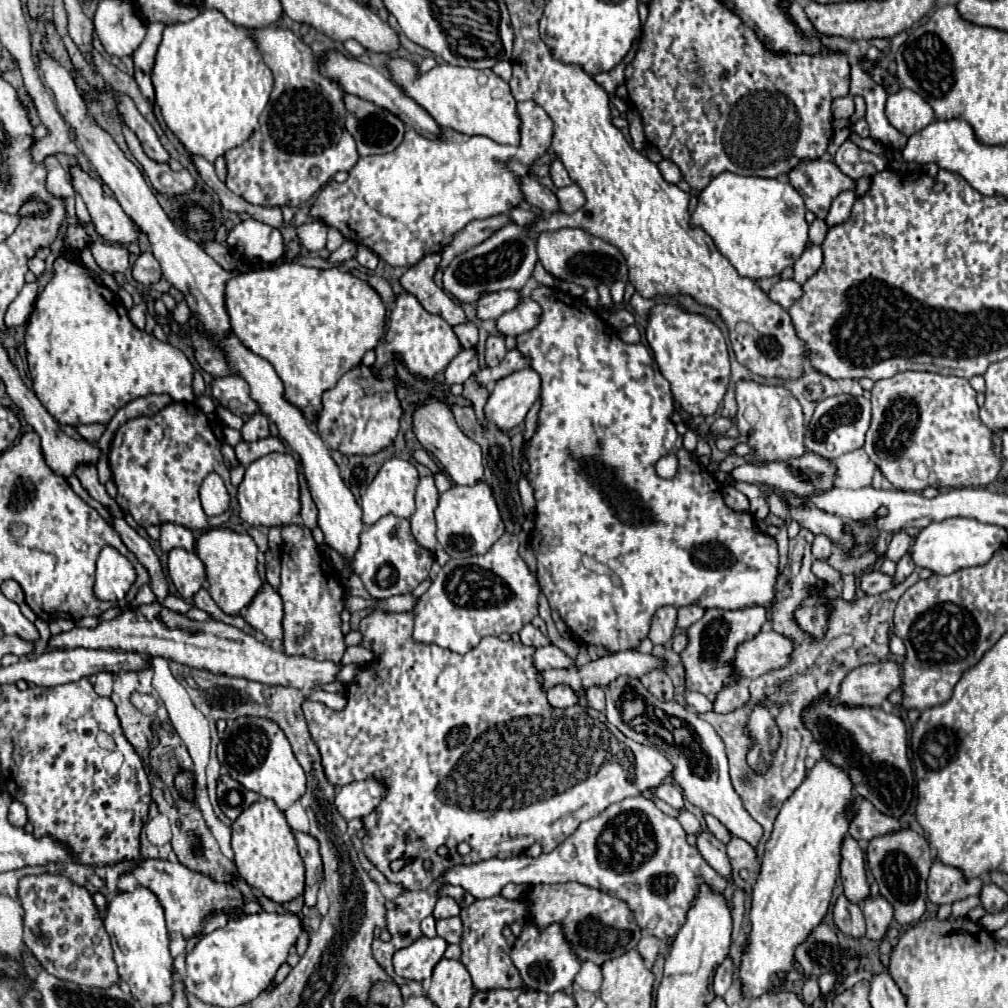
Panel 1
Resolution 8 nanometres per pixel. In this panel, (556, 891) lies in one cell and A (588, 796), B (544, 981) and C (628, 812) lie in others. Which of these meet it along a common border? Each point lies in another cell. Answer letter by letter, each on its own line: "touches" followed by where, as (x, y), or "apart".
A: apart
B: touches (563, 933)
C: touches (601, 891)

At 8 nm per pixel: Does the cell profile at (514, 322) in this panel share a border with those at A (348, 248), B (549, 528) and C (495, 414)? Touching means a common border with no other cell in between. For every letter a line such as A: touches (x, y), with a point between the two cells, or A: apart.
A: apart
B: touches (540, 308)
C: apart

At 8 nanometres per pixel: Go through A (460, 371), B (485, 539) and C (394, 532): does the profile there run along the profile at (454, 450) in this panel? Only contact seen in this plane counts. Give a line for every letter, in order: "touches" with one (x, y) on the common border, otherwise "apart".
A: apart
B: touches (467, 485)
C: apart

